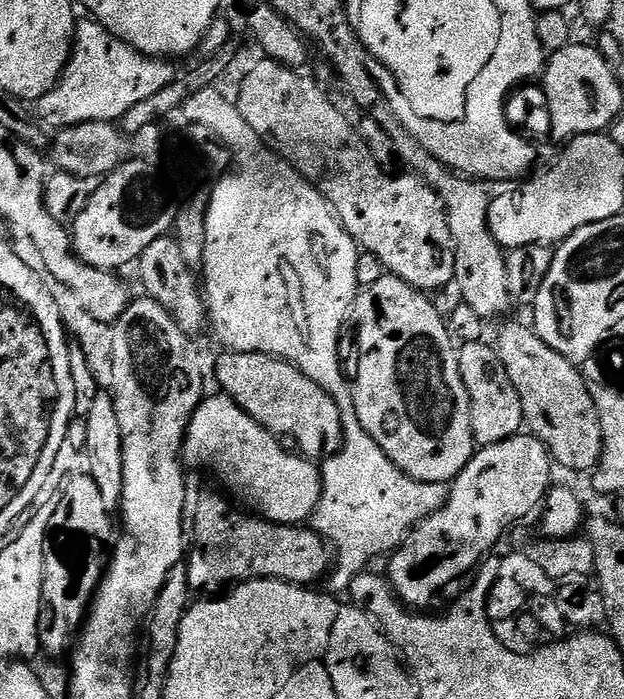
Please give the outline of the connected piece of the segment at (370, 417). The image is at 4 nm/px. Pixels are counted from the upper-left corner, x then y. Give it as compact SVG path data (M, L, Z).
M385 274L374 286L363 289L357 295L354 305L354 320L356 316L356 361L350 364L350 387L352 389L352 401L356 407L356 413L360 424L374 438L374 442L385 454L388 455L397 466L412 480L430 482L431 484L448 484L456 479L456 476L472 460L478 451L478 445L472 429L472 411L470 410L470 398L466 386L462 382L462 370L460 369L460 354L457 341L454 339L445 317L441 316L435 303L419 288L411 288L404 280L396 276Z

